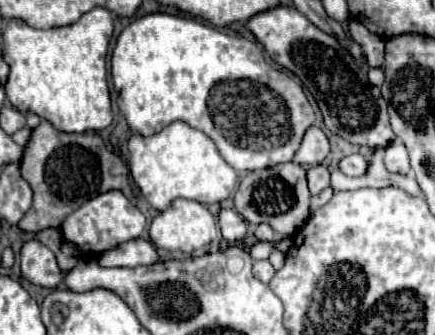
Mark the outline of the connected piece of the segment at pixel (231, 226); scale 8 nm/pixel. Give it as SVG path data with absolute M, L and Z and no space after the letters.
M222 209L220 211L220 227L222 227L222 235L226 241L234 243L246 237L246 221L232 209Z

